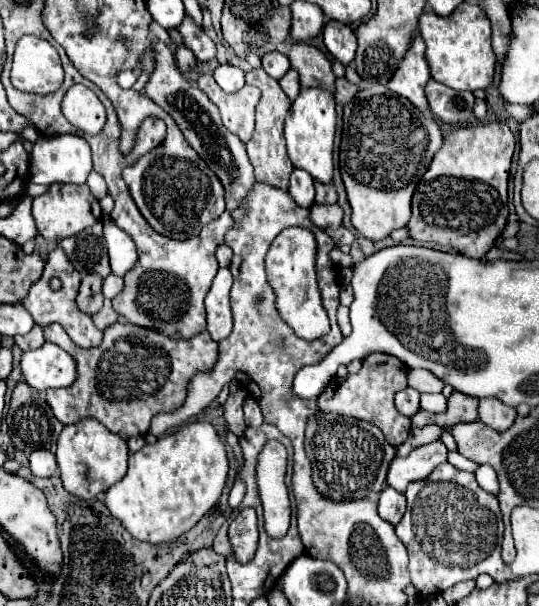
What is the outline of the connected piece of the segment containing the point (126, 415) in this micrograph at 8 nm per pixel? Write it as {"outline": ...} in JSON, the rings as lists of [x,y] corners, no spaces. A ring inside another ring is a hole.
{"outline":[[[111,324],[97,348],[79,348],[67,336],[63,326],[43,328],[45,340],[61,346],[77,364],[77,378],[69,388],[47,390],[45,400],[61,424],[73,424],[79,418],[93,416],[121,438],[145,436],[151,418],[159,412],[173,412],[183,406],[187,386],[199,372],[211,372],[219,360],[219,346],[207,332],[191,340],[171,340],[131,324]]]}

